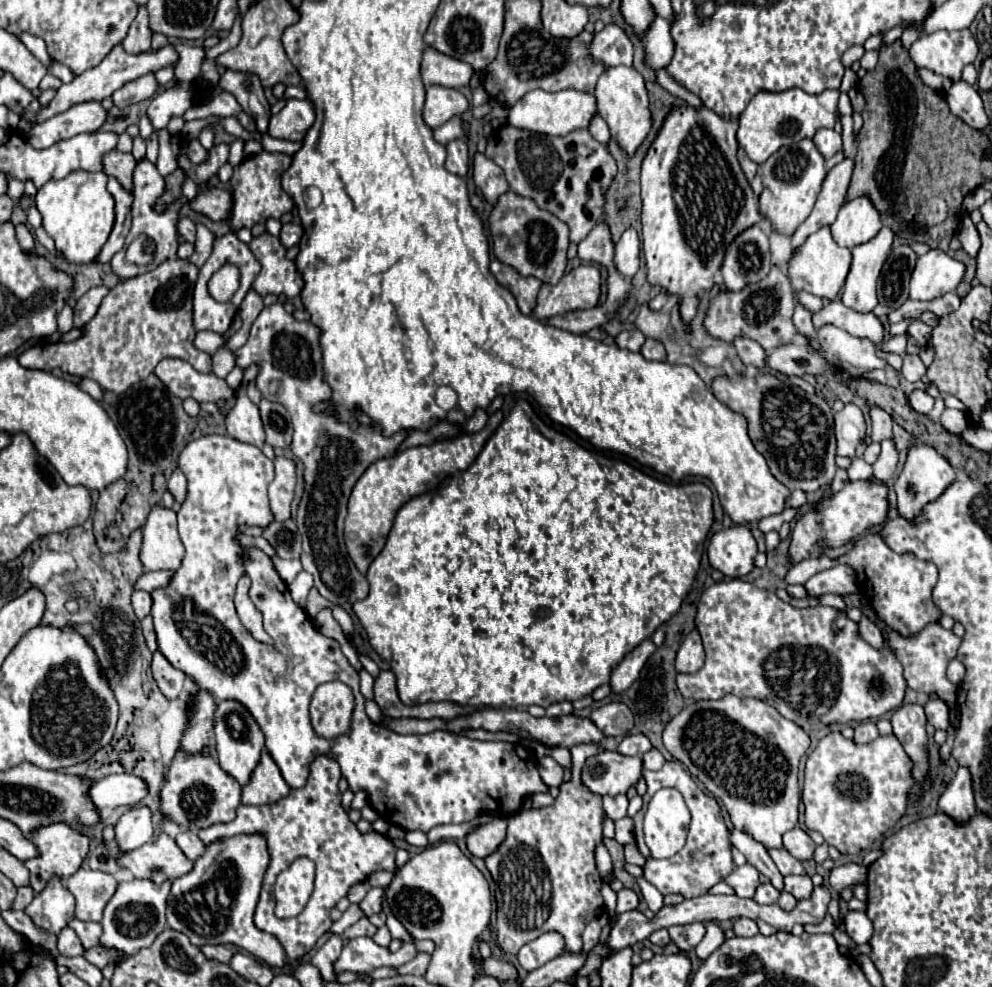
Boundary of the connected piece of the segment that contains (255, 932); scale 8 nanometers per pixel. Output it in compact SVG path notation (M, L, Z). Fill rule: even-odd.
M241 833L235 837L217 839L207 845L205 853L193 863L193 869L181 877L177 877L171 885L167 923L171 929L185 933L193 945L237 945L255 957L263 959L271 967L283 967L289 959L281 949L275 937L269 937L265 931L257 929L253 923L255 905L259 901L261 881L269 867L269 851L267 839L263 833ZM227 867L227 887L221 885L221 893L213 893L209 899L209 887L213 877Z

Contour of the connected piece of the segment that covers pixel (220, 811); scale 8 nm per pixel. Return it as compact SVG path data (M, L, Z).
M181 747L177 749L161 787L159 813L163 817L185 829L199 831L215 823L233 821L239 803L241 803L241 785L219 767L209 747L203 747L197 753L189 753Z

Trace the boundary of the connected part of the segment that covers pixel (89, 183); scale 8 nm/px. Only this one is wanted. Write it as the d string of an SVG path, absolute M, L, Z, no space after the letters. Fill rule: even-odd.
M73 171L59 181L45 183L35 195L35 205L43 215L43 229L55 239L57 249L71 263L91 263L113 231L115 201L107 191L107 179L103 171Z

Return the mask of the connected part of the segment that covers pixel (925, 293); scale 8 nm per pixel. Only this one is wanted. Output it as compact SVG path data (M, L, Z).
M931 249L917 259L915 271L911 275L911 299L933 301L949 291L955 291L963 273L965 265L941 249Z

